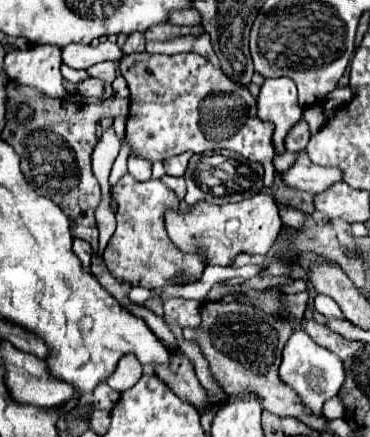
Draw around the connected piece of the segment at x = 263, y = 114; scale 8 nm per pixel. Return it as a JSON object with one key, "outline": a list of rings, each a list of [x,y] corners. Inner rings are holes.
{"outline":[[[264,79],[260,87],[260,95],[258,95],[258,117],[262,121],[272,121],[276,125],[272,139],[274,139],[276,151],[284,153],[284,137],[290,125],[294,125],[302,117],[302,107],[296,101],[296,89],[290,79]]]}

